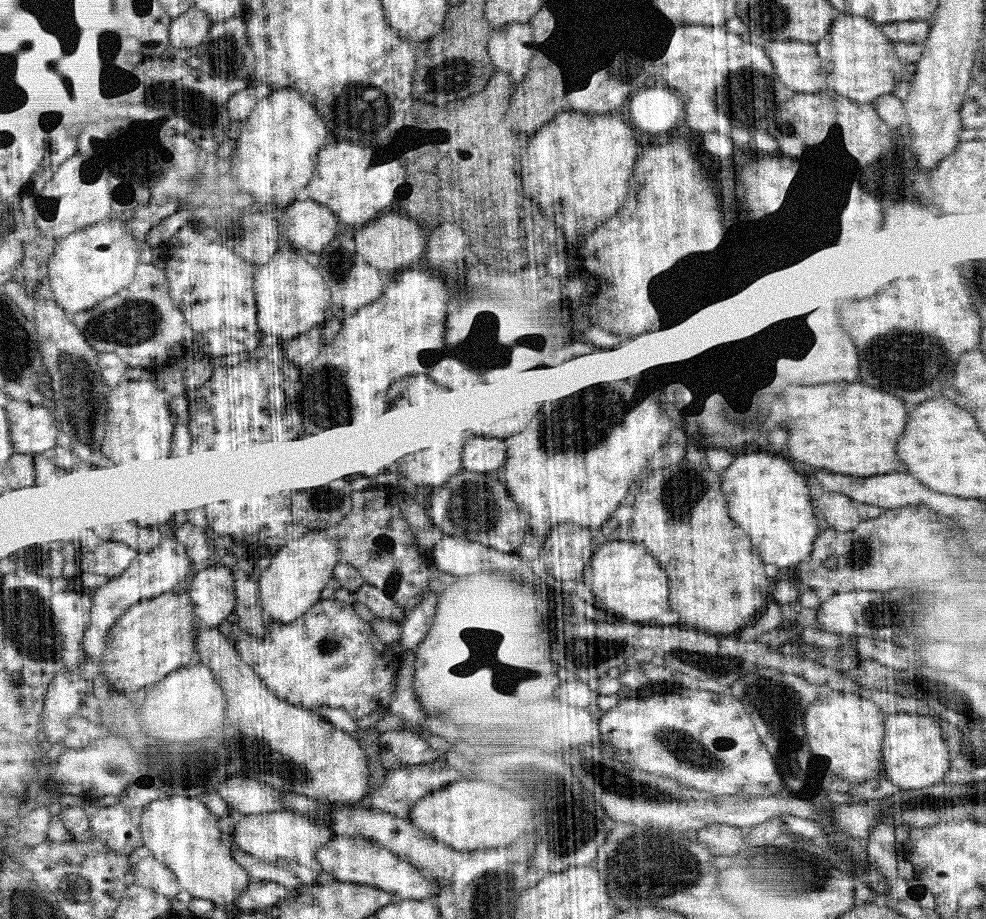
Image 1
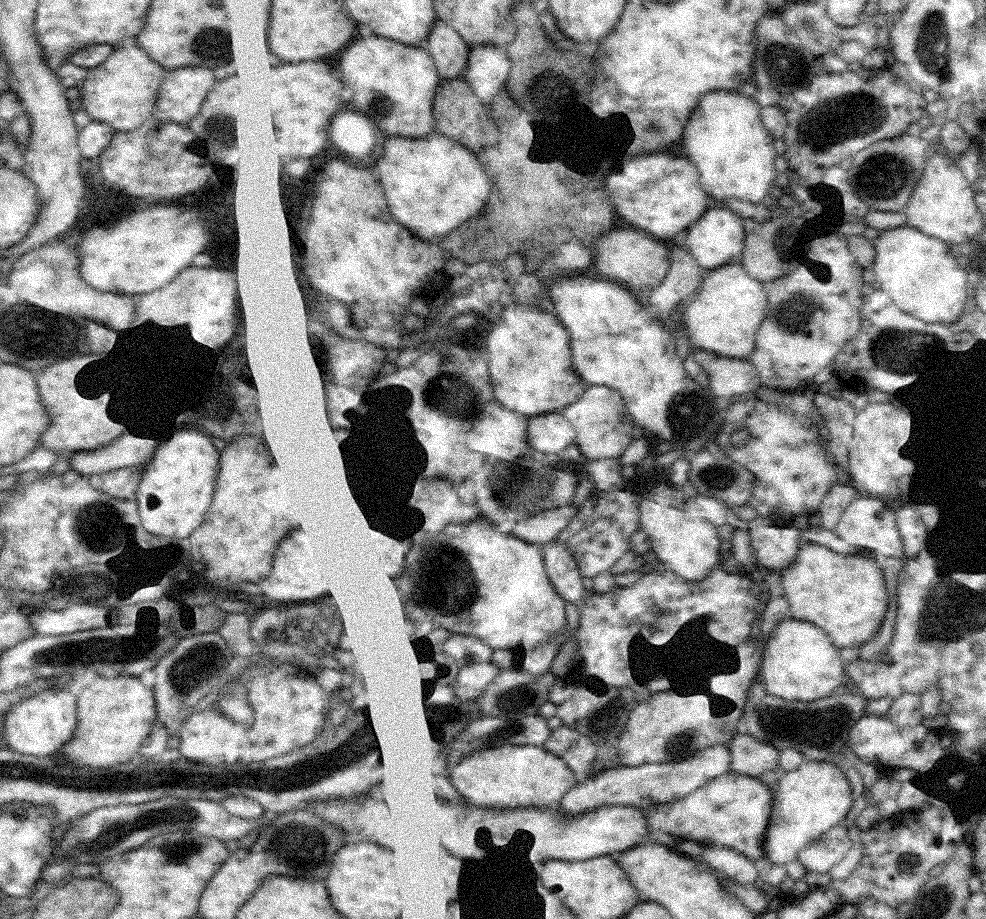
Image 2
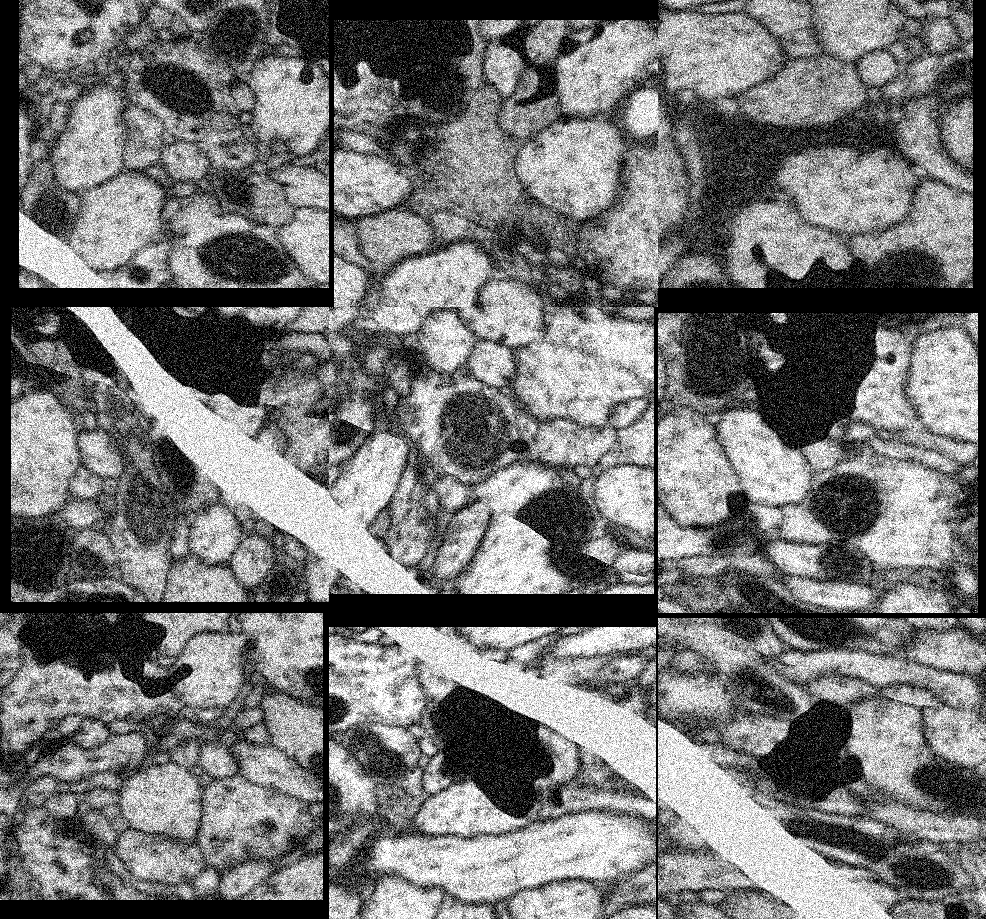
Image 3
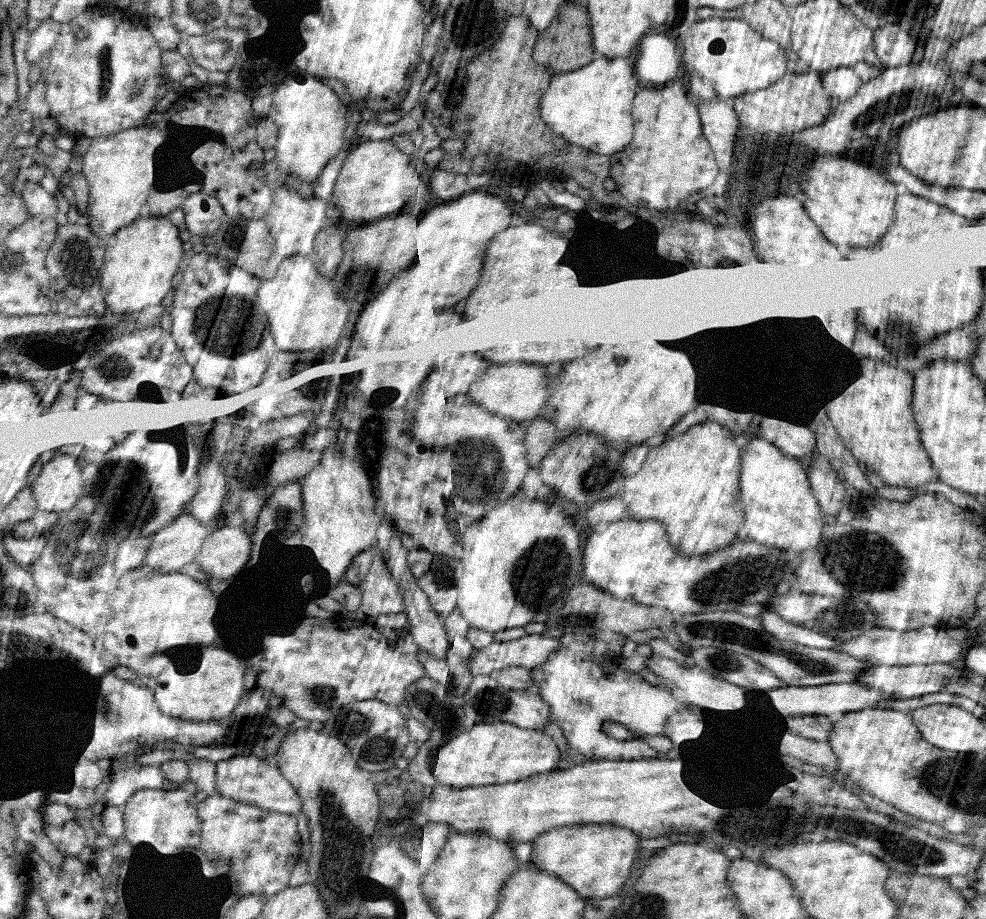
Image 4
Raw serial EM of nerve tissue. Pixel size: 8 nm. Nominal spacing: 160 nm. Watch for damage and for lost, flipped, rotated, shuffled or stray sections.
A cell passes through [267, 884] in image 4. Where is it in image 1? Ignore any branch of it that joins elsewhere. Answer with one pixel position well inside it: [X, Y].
[287, 839]

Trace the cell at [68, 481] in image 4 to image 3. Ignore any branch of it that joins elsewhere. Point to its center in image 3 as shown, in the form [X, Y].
[99, 454]

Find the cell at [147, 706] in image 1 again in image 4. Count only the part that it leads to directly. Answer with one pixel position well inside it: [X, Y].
[203, 685]

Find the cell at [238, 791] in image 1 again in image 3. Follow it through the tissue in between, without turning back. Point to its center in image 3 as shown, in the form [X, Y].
[216, 760]

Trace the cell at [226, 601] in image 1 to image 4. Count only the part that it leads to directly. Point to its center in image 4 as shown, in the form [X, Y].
[227, 550]

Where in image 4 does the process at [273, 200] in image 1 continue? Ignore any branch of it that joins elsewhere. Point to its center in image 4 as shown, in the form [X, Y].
[312, 122]

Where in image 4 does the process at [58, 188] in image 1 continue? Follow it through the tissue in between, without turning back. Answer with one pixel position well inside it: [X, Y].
[120, 168]

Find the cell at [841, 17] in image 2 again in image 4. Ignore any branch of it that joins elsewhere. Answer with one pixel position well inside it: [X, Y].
[204, 7]

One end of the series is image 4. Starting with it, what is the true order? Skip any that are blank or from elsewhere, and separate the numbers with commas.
4, 3, 2, 1

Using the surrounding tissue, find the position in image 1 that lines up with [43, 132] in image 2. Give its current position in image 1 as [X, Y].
[939, 109]

